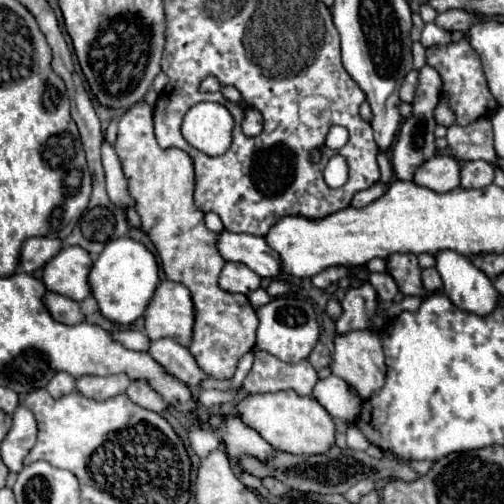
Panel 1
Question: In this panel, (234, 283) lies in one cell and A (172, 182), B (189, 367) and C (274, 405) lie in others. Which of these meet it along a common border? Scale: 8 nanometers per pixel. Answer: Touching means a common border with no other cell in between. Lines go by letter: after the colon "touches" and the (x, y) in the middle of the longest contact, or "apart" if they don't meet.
A: touches (223, 288)
B: apart
C: apart

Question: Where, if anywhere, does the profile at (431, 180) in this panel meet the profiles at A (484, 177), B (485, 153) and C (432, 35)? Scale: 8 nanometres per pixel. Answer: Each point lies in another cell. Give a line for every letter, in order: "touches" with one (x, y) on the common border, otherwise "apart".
A: touches (459, 173)
B: touches (455, 158)
C: apart

